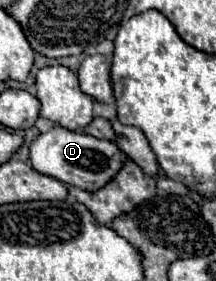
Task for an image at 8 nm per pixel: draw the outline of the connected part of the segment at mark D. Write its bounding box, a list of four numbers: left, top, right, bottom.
[30,127,128,191]

